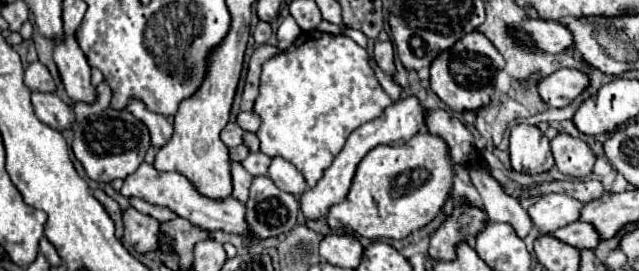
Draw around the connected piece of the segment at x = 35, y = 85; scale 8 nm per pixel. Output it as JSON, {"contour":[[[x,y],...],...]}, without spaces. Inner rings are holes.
{"contour":[[[33,62],[25,70],[25,84],[33,92],[55,92],[55,82],[41,62]]]}

